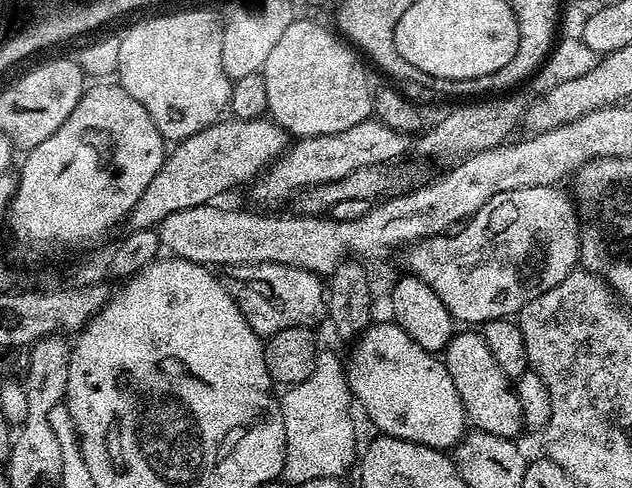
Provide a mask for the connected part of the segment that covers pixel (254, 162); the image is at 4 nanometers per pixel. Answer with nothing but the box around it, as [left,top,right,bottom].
[128,117,288,231]

